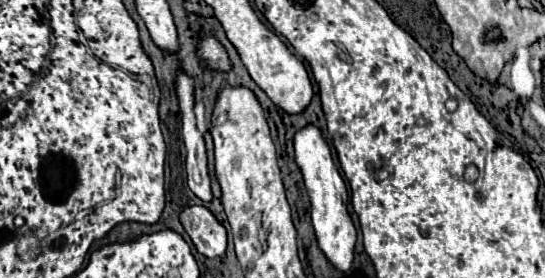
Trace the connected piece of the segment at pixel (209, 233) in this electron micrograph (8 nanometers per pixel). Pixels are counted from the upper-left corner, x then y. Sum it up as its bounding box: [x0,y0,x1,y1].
[180,206,227,259]

